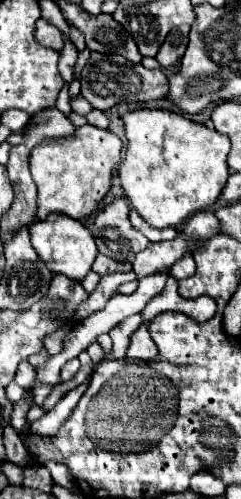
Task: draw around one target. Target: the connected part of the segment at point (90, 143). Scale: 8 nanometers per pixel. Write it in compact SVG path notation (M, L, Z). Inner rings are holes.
M93 125L79 127L71 137L47 139L31 151L31 175L37 183L37 219L63 213L73 219L87 219L111 191L115 167L121 163L121 139L109 129Z

